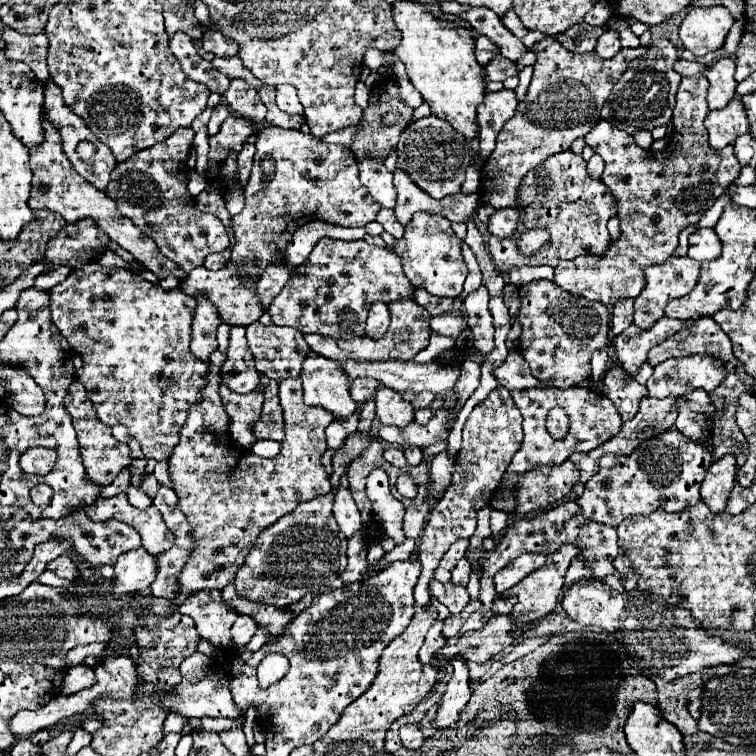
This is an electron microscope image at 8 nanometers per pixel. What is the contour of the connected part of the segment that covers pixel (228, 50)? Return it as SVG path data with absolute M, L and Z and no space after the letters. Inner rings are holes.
M206 32L204 34L204 48L208 52L214 52L216 56L234 56L236 54L236 44L230 38L224 38L218 32Z

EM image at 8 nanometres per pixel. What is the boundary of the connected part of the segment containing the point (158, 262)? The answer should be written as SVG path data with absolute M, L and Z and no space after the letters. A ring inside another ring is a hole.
M44 120L44 132L46 132L46 138L44 138L42 146L30 150L30 168L34 172L34 178L32 178L32 192L28 198L28 206L32 210L58 212L68 224L80 222L84 218L92 218L98 224L98 228L108 234L110 240L114 240L122 248L126 248L138 262L144 262L144 266L148 270L152 270L158 278L166 278L168 274L176 274L180 280L184 280L186 274L182 270L176 270L174 264L160 254L154 240L150 240L146 234L142 234L138 226L134 226L128 218L124 218L118 212L114 200L110 200L102 190L84 182L82 176L78 176L74 172L70 160L62 152L62 146L58 144L58 132L54 132L54 128L50 128L50 124L46 124L46 120Z

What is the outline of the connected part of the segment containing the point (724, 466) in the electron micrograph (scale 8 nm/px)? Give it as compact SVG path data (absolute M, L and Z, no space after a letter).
M726 454L720 460L714 460L702 480L700 496L702 500L714 510L722 512L726 508L726 500L730 496L730 490L734 486L736 476L736 458Z

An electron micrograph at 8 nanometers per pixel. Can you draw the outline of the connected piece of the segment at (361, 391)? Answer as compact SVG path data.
M356 378L356 380L352 380L352 384L350 384L350 396L352 396L356 402L364 402L364 400L368 400L368 398L376 392L378 386L380 386L380 384L378 384L376 380L372 380L372 378Z

